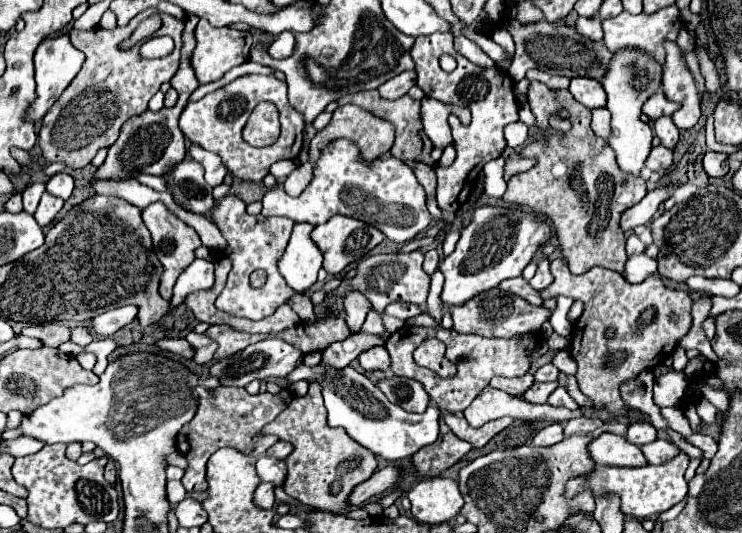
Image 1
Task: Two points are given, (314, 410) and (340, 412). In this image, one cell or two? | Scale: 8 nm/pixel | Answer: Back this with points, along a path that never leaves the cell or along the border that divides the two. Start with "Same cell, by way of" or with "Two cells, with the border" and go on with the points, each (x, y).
Two cells, with the border (310, 384), (319, 383), (319, 386), (322, 388), (323, 400), (327, 409), (328, 425), (344, 428), (345, 432), (355, 442), (363, 445)

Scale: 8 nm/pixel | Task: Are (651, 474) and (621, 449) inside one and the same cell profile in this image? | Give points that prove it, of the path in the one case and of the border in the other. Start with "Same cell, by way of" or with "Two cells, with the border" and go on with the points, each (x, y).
Two cells, with the border (597, 464), (615, 468), (638, 468), (645, 467), (649, 464)

